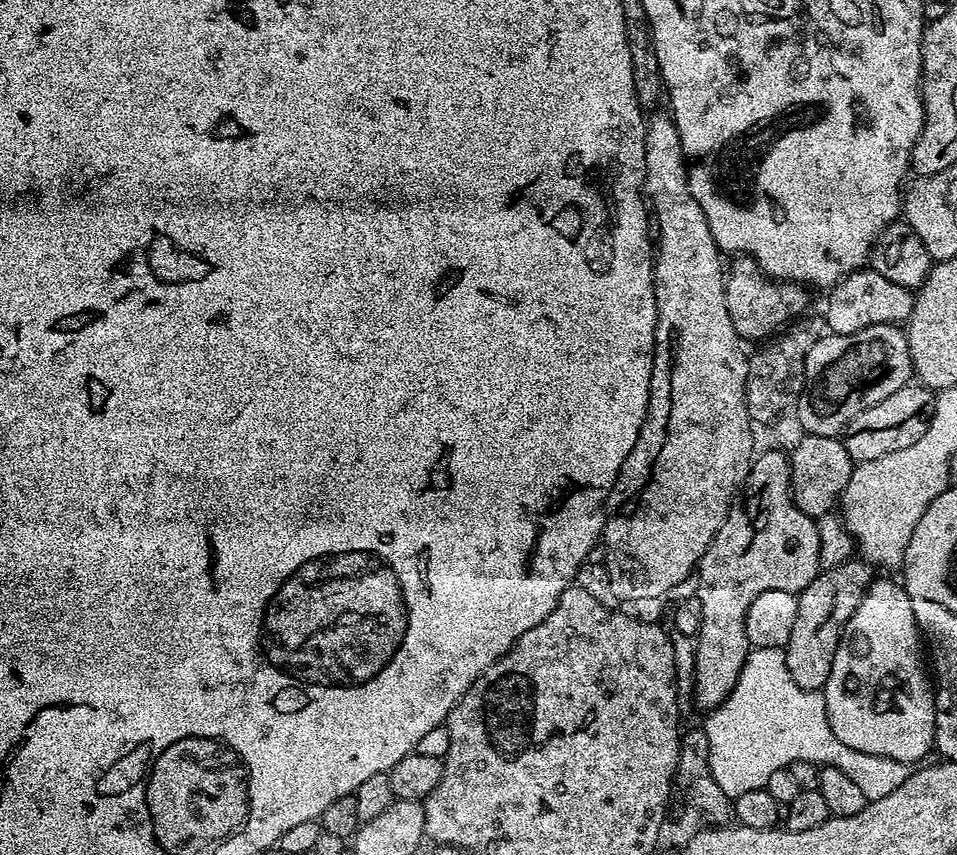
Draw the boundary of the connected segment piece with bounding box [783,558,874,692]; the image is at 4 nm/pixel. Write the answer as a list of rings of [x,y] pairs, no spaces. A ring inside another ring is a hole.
[[[853,558],[844,564],[833,568],[825,568],[806,586],[796,597],[798,602],[798,615],[794,617],[794,630],[790,630],[788,643],[784,645],[784,661],[786,670],[790,670],[790,678],[802,686],[802,690],[818,692],[830,678],[830,666],[834,662],[836,647],[840,641],[840,632],[846,626],[846,622],[854,614],[858,602],[862,602],[864,593],[872,585],[874,579],[873,565],[863,558]]]

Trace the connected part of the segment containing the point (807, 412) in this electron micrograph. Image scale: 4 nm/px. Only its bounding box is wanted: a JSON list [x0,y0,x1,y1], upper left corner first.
[794,324,914,436]

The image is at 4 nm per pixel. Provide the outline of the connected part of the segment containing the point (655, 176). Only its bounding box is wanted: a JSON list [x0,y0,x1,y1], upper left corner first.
[602,115,754,600]

